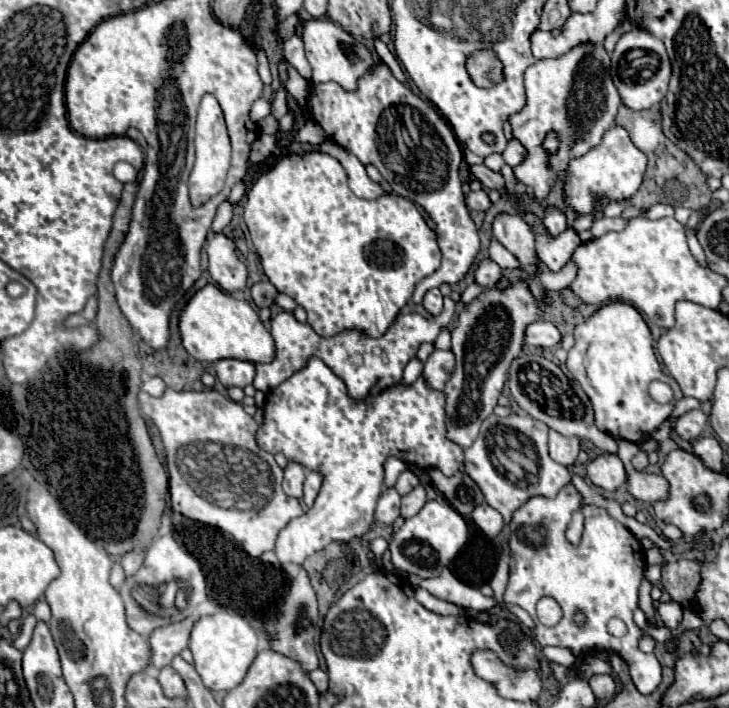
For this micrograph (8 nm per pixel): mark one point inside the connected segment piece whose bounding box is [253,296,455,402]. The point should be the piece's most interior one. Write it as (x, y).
(367, 365)

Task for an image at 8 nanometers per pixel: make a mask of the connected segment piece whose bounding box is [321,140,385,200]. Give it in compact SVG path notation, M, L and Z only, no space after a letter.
M325 140L321 144L321 152L337 158L343 164L343 168L349 174L349 188L353 190L355 196L367 198L367 200L375 200L375 198L381 198L385 194L383 188L367 176L365 166L353 154L349 154L345 148L337 146L333 140Z

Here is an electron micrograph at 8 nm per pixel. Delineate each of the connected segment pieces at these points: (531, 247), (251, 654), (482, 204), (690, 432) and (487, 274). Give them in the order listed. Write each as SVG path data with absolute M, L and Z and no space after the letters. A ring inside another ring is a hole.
M499 214L493 220L493 236L525 266L533 264L535 258L535 242L533 232L517 214Z
M217 612L213 616L199 618L199 622L191 630L189 642L195 660L195 670L199 672L203 684L213 692L227 692L241 684L253 658L257 656L257 646L257 632L241 616L229 612Z
M481 188L481 190L471 190L471 192L467 194L467 206L485 212L485 210L491 206L491 202L489 202L489 198L487 198L487 192L485 192L483 188Z
M691 410L691 412L683 414L683 416L677 420L675 432L677 432L683 440L693 440L693 438L699 438L699 436L701 436L705 424L707 424L707 416L703 414L703 410Z
M485 258L477 264L475 268L475 284L483 286L483 288L489 288L489 286L495 286L497 280L501 276L501 268L497 266L497 262L493 262L491 258Z

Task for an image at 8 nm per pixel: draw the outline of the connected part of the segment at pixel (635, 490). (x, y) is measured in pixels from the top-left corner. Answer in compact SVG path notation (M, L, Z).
M619 452L619 456L625 460L625 468L627 468L627 490L641 502L657 502L663 500L667 496L667 480L663 476L655 476L655 474L647 474L647 472L639 472L629 464L629 456L627 452Z

